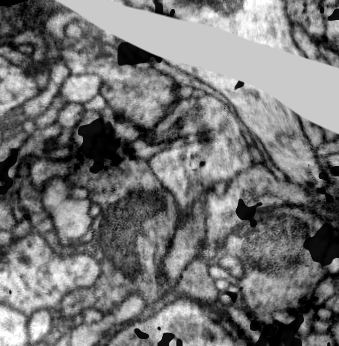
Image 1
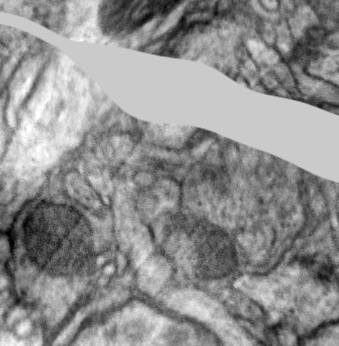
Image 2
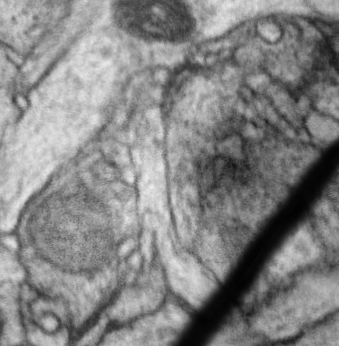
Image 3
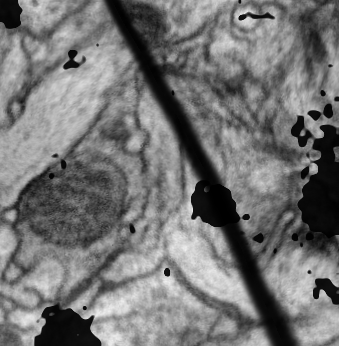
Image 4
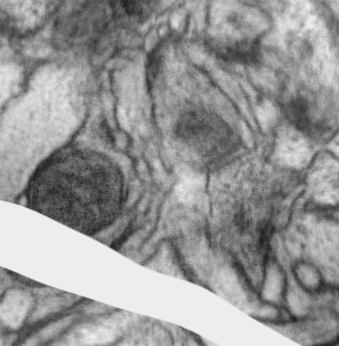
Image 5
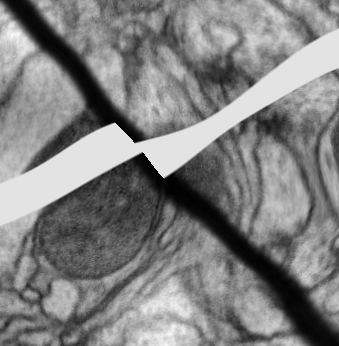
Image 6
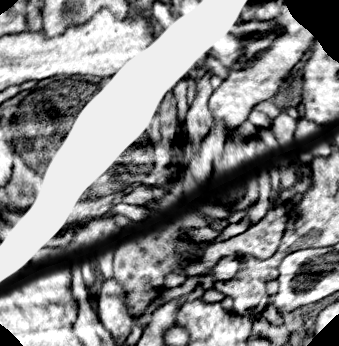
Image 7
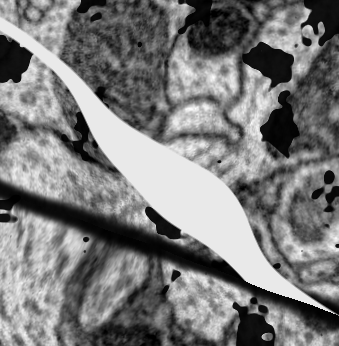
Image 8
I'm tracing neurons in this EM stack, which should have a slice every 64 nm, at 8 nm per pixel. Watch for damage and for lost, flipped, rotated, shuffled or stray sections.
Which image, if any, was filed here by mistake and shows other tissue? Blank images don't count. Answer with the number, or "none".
8

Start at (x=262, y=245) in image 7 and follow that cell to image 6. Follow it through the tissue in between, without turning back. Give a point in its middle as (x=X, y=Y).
(x=286, y=210)

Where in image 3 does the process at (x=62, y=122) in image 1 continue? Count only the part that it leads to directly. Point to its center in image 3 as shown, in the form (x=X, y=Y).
(x=265, y=106)

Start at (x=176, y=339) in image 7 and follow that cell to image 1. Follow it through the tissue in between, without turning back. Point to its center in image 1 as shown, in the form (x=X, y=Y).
(x=38, y=325)

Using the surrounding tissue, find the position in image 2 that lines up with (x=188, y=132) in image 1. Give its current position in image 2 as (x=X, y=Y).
(x=133, y=167)

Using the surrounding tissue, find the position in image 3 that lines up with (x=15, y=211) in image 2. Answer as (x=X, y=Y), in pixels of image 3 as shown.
(x=18, y=211)

